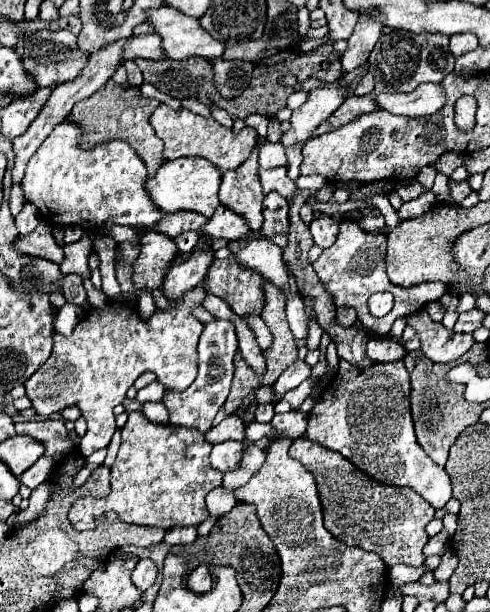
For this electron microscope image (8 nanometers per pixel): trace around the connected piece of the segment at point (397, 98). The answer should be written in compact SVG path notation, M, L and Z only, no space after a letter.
M421 84L413 92L381 92L373 94L375 104L381 110L403 116L427 116L445 104L445 96L439 84Z

